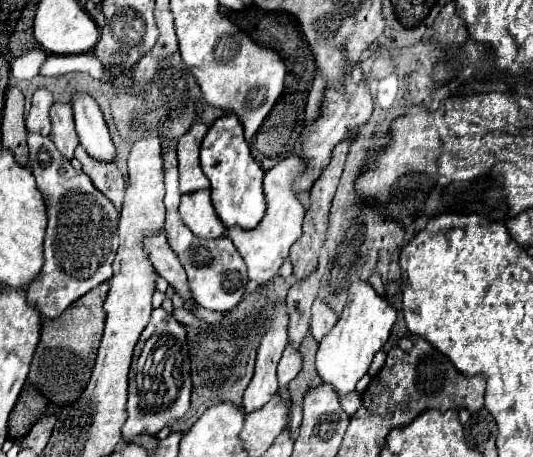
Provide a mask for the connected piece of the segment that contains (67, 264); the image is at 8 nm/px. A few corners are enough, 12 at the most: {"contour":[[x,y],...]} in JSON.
{"contour":[[28,134],[44,196],[44,318],[112,278],[114,204],[54,142]]}

